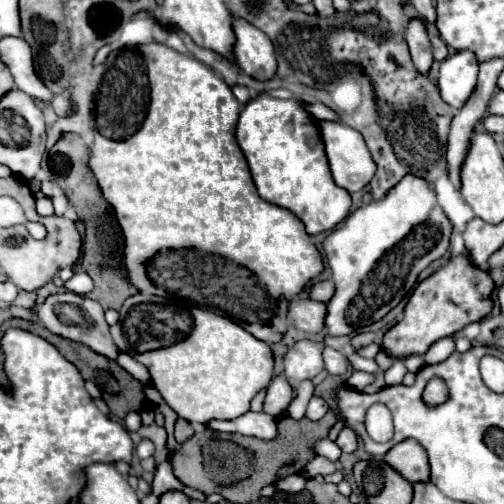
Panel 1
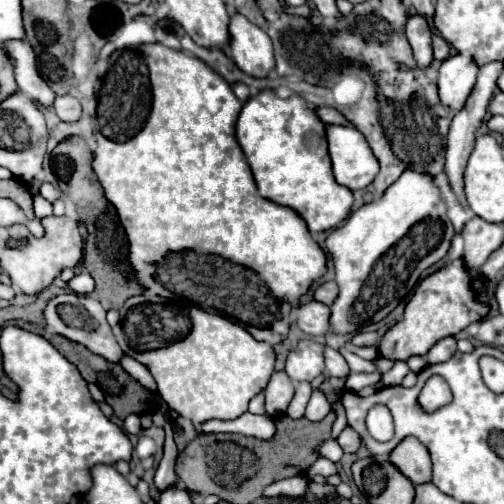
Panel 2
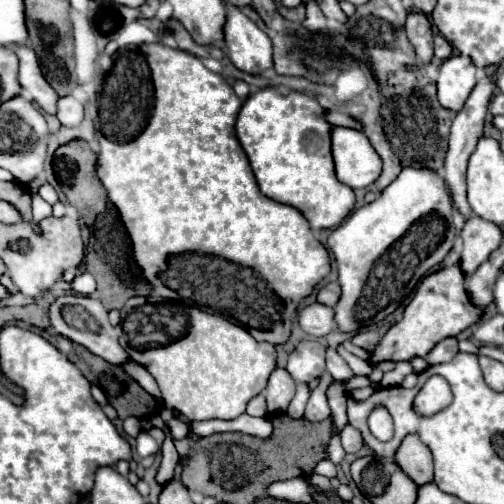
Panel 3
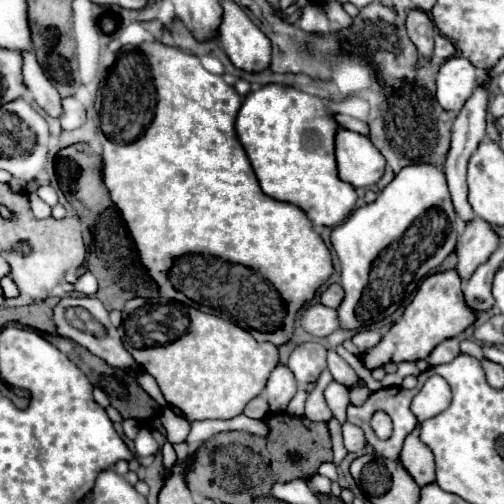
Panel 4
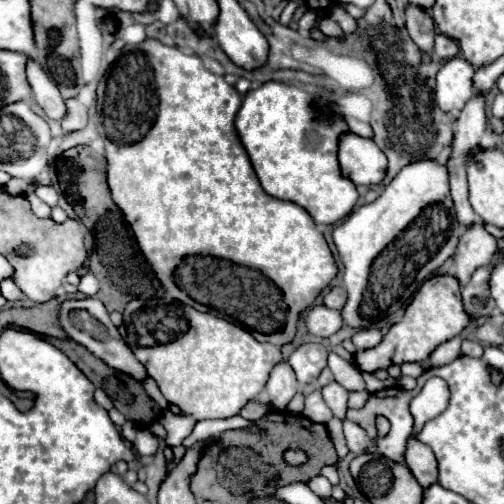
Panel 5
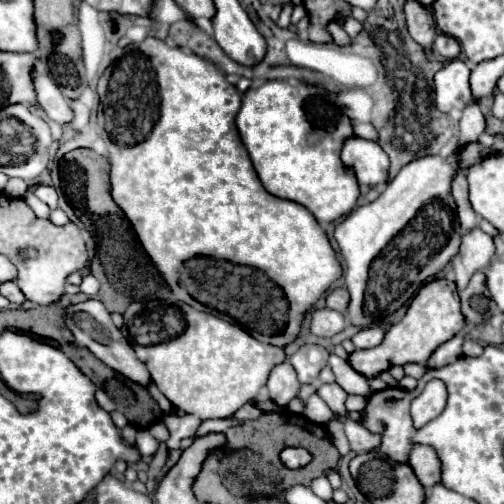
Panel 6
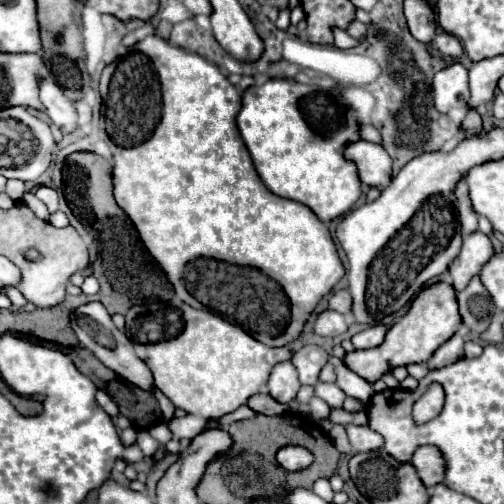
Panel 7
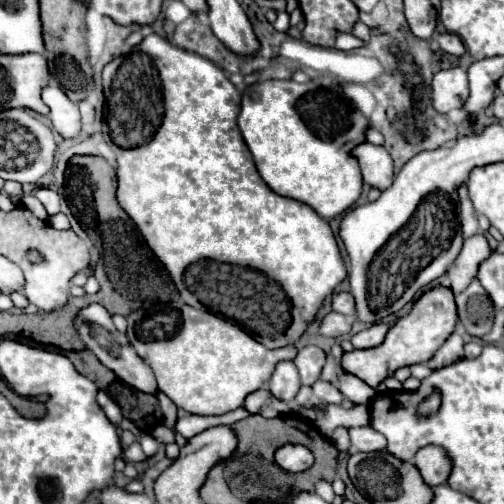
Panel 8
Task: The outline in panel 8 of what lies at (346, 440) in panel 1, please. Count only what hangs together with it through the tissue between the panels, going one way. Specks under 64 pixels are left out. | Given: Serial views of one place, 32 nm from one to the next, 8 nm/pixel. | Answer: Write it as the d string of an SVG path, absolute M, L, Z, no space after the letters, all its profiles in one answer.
M372 426L350 428L350 440L352 440L352 448L358 452L384 450L388 444L388 440L384 440L384 436L380 436L380 432L376 432Z

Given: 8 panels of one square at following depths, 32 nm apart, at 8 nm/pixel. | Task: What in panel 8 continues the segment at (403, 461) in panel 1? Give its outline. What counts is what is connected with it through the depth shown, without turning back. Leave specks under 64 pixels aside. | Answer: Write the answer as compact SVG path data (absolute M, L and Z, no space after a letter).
M440 446L420 448L414 456L414 464L430 486L444 484L448 480L448 472L452 472L452 460L448 460L448 452Z

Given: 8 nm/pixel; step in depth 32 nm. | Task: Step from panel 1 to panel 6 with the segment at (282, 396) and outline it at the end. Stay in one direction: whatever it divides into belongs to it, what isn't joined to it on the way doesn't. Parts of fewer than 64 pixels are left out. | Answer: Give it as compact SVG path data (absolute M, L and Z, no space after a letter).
M282 362L282 364L274 366L266 388L268 388L268 396L278 406L286 406L292 398L296 398L296 394L300 390L300 382L296 378L296 370L292 368L292 364Z

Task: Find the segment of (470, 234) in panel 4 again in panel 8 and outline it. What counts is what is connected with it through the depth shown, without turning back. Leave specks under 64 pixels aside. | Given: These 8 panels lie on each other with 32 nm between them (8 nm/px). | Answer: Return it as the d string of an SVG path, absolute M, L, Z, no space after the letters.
M476 234L472 238L464 240L464 246L458 254L458 258L452 262L448 268L448 278L450 278L450 290L454 294L460 294L468 288L468 284L476 278L478 264L490 256L490 246L488 240L482 234Z

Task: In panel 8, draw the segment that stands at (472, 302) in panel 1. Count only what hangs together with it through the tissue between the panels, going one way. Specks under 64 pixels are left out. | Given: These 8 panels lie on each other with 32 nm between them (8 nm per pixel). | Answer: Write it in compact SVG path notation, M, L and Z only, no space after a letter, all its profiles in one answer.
M434 288L426 294L422 294L418 298L418 302L414 304L412 312L408 316L400 318L390 328L386 340L380 346L368 348L368 350L344 352L340 366L346 374L358 376L360 380L364 380L368 386L372 386L376 390L378 384L382 380L386 380L388 376L392 376L398 368L412 366L418 362L428 362L436 354L436 350L444 344L444 340L454 332L456 322L458 322L458 314L456 314L452 290L450 288Z

